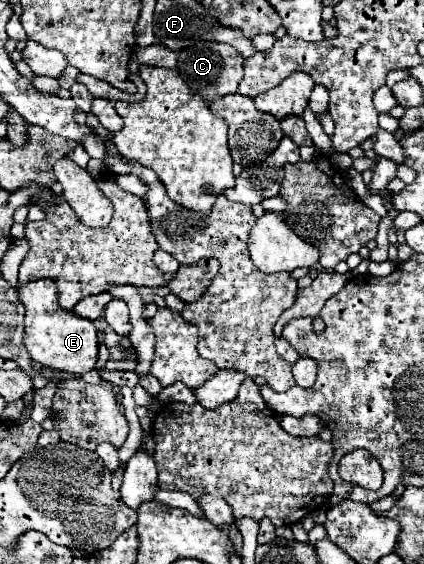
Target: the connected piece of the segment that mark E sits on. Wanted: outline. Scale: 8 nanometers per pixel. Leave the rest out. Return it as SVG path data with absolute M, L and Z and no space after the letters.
M50 279L32 281L18 287L20 301L26 307L26 333L24 345L34 361L44 367L72 373L76 377L94 369L98 359L98 333L92 321L74 315L72 311L64 311L58 305L56 283Z

